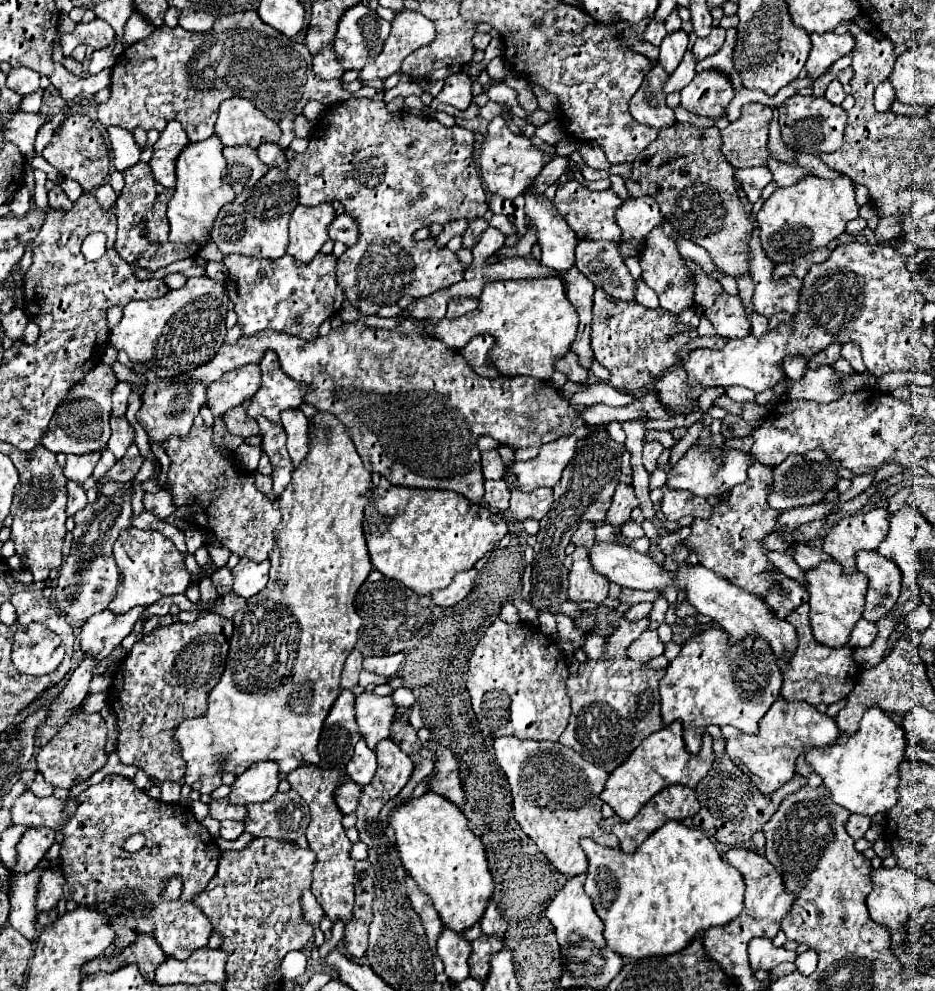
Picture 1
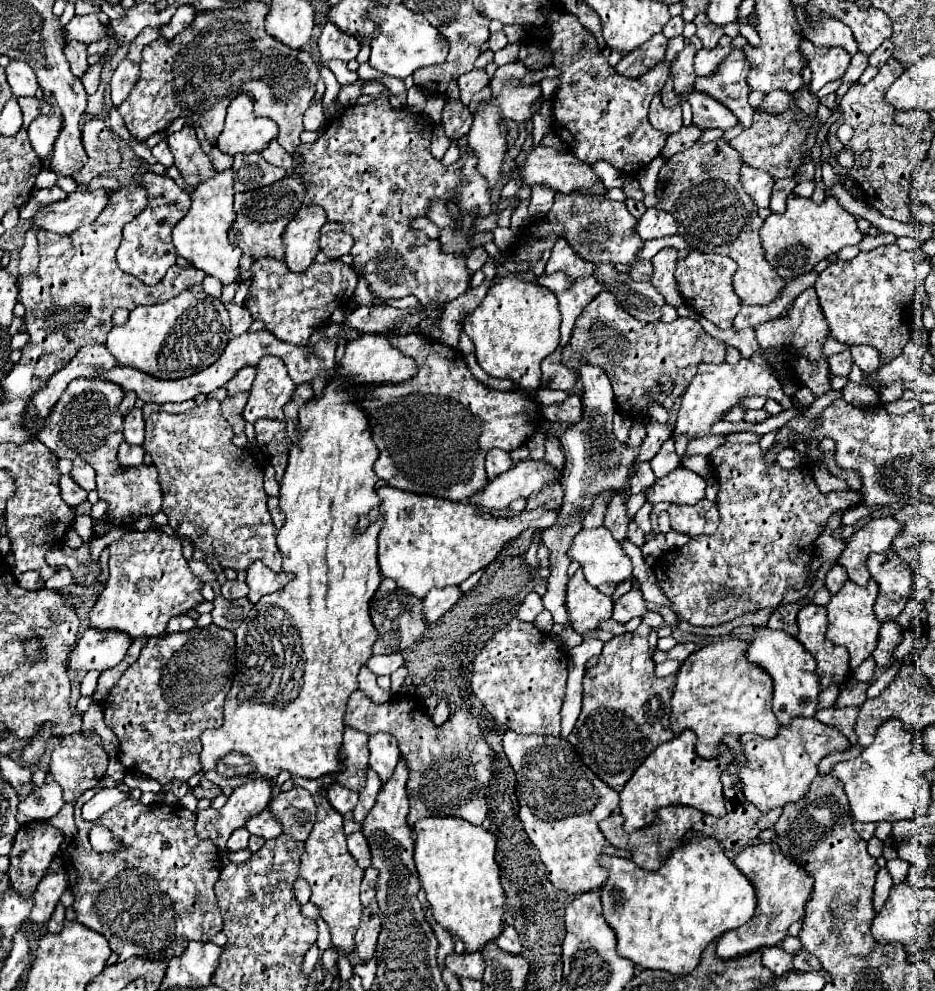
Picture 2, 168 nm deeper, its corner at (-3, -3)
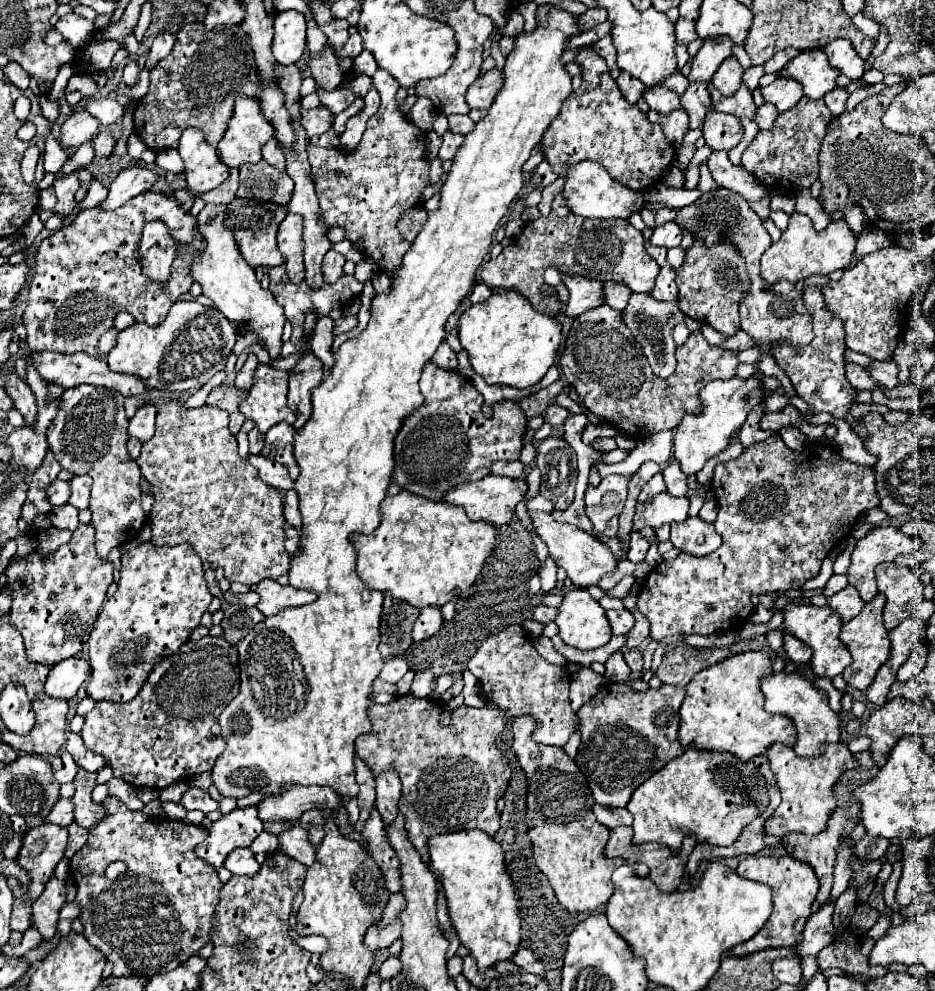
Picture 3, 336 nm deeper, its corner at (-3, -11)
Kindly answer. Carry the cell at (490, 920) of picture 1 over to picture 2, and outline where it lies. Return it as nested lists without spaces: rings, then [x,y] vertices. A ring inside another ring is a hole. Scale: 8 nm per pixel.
[[[506,926],[506,928],[504,928],[504,932],[498,936],[496,944],[498,944],[504,952],[510,952],[510,954],[520,954],[520,952],[522,952],[520,936],[518,936],[518,932],[516,932],[512,926]]]

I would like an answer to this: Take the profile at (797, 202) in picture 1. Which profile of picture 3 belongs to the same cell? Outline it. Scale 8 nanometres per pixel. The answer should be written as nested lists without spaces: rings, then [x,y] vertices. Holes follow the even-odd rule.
[[[794,212],[790,216],[788,228],[782,232],[780,240],[774,242],[760,260],[760,276],[768,284],[774,284],[778,280],[788,280],[788,282],[798,282],[804,280],[810,274],[830,274],[834,270],[846,268],[850,264],[852,252],[856,246],[856,234],[850,230],[846,220],[832,220],[826,230],[816,232],[812,226],[812,220],[806,214]]]

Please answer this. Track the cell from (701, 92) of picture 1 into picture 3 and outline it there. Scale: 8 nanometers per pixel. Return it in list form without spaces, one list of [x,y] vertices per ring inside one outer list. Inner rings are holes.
[[[710,110],[702,124],[704,140],[712,150],[730,150],[742,140],[742,124],[730,114]]]

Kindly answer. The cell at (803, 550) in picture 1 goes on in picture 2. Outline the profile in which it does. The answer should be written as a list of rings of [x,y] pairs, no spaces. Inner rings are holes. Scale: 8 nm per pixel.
[[[836,564],[836,566],[832,566],[832,568],[828,570],[828,574],[826,574],[826,588],[828,588],[832,594],[836,594],[836,592],[840,590],[842,582],[848,582],[848,574],[846,574],[846,568],[844,568],[844,566]]]

